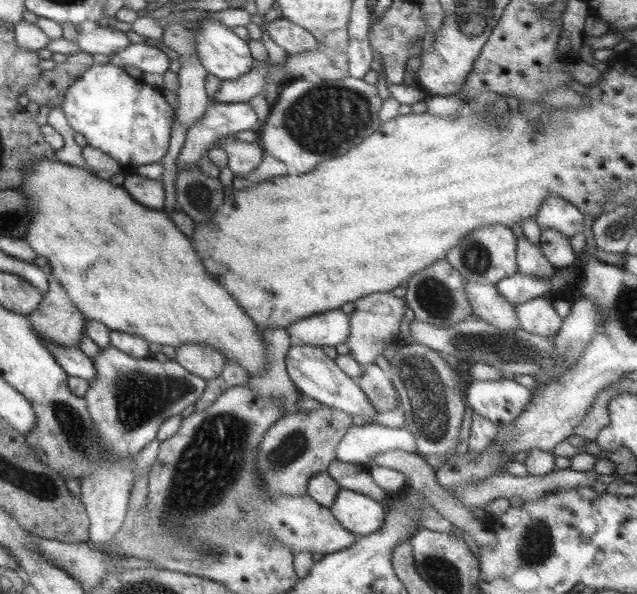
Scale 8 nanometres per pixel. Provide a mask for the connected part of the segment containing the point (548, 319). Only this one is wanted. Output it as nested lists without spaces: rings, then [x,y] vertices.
[[[550,295],[513,305],[517,326],[521,330],[539,336],[554,336],[561,326],[562,318],[553,309],[553,297]]]

